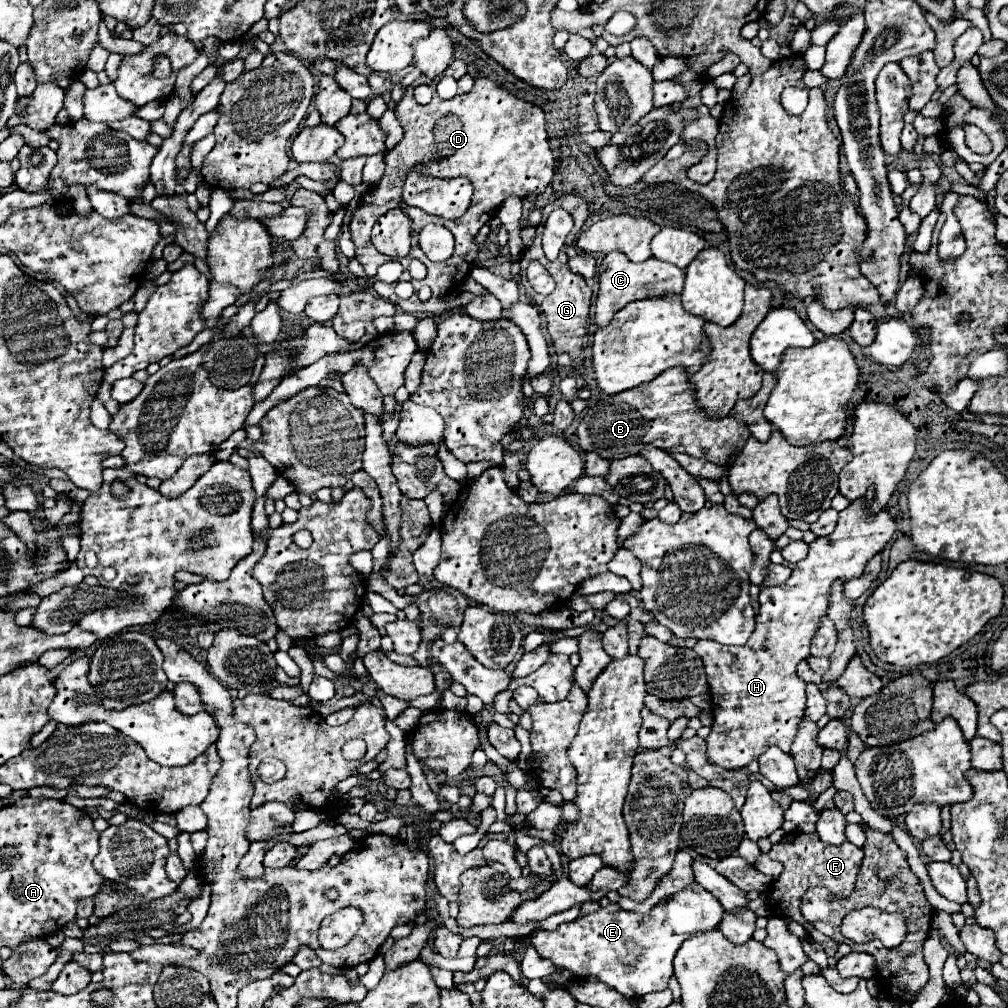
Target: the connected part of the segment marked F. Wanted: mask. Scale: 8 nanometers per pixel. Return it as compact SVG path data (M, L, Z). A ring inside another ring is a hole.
M792 832L792 834L786 834L782 838L782 842L774 844L770 848L768 856L782 862L782 866L784 866L782 876L778 876L778 880L772 882L770 892L768 892L768 902L770 902L772 910L778 912L780 916L786 916L786 918L792 918L792 920L804 924L800 904L802 904L802 896L806 894L806 890L814 888L814 886L822 886L822 888L828 888L838 898L850 896L854 892L854 882L856 882L856 874L858 874L864 852L862 852L862 848L858 848L850 842L832 846L832 844L820 842L820 838L816 834Z

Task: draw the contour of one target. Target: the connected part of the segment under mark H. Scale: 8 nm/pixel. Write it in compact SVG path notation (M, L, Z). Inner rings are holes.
M868 488L866 496L862 500L854 500L846 510L840 512L838 524L830 536L820 536L810 544L808 556L796 564L792 570L792 576L786 580L784 586L770 586L762 588L758 602L760 602L760 616L756 618L756 628L750 636L750 640L744 646L722 646L714 640L698 640L694 650L700 654L708 684L710 684L710 708L712 708L712 732L706 738L708 744L708 760L714 762L720 768L744 768L752 760L756 760L766 748L778 746L782 752L790 752L798 720L804 714L806 706L806 682L798 680L796 664L810 656L810 640L814 638L814 632L822 618L826 616L828 600L830 600L830 586L836 578L850 580L864 572L866 562L880 552L888 540L892 538L896 530L896 520L890 516L890 512L884 508L878 514L870 514L870 500L874 498L874 488Z

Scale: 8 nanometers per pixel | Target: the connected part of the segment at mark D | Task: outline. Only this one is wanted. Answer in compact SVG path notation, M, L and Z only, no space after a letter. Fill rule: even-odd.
M478 78L472 92L458 94L450 100L442 100L438 94L434 94L432 102L426 106L418 104L414 96L410 96L410 90L406 90L402 102L396 106L396 116L404 128L404 138L400 144L386 152L386 172L382 180L376 188L364 194L362 206L358 206L358 212L350 222L352 240L356 244L356 258L360 264L378 266L374 262L380 258L374 258L370 230L382 214L398 206L402 206L402 210L412 216L412 248L420 248L420 230L426 224L436 222L452 230L456 238L456 254L472 254L470 260L474 260L478 254L474 238L478 230L498 212L500 204L512 194L520 198L526 198L532 192L540 194L552 180L554 154L550 150L544 110L522 98L516 98L490 78ZM414 164L430 164L430 174L436 174L440 178L466 176L474 186L474 196L468 212L454 222L442 222L440 218L430 218L430 214L422 212L420 208L406 206L402 200L402 184Z

